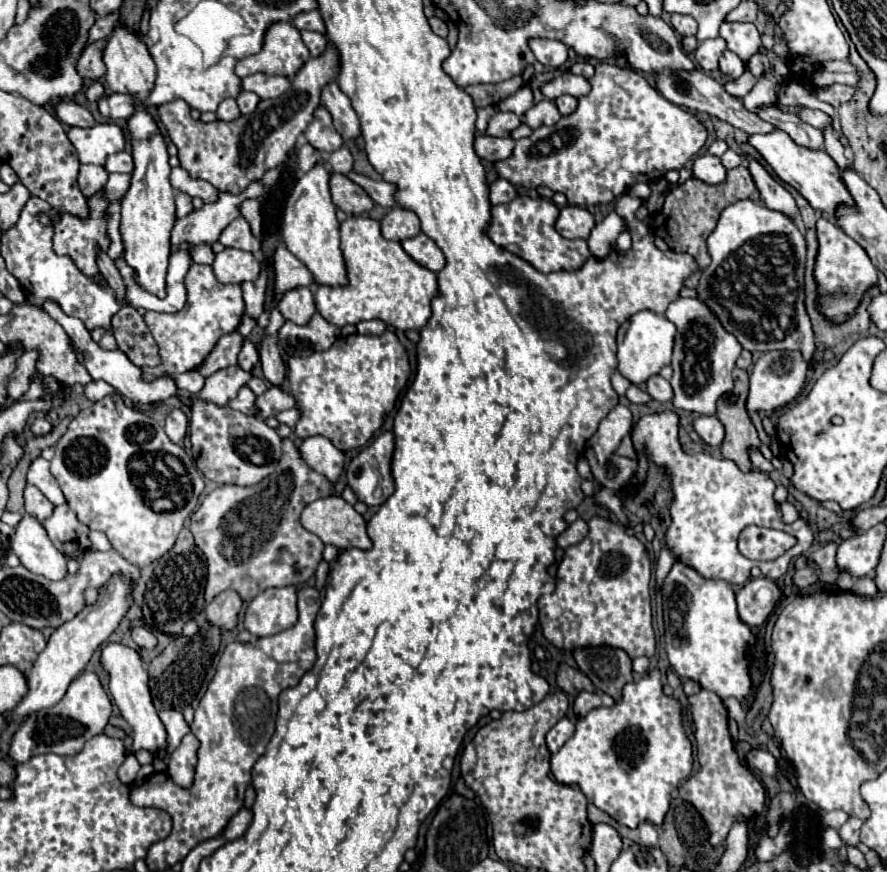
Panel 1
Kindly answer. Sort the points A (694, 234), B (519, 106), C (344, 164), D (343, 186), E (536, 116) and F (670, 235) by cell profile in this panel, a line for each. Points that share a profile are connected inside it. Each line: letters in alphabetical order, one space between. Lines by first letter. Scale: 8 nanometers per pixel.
A F
B
C
D
E

